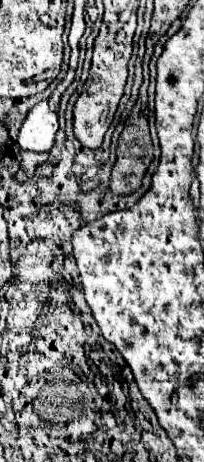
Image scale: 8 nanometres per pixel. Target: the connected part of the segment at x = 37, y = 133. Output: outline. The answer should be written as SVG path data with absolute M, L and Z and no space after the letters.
M71 53L69 59L69 68L65 79L55 87L53 95L47 101L37 103L25 117L21 129L19 129L19 137L17 143L21 147L21 151L33 151L33 153L47 153L53 143L55 143L55 133L59 129L57 123L57 111L59 111L59 99L65 93L65 89L69 87L75 77L76 68L78 66L78 58L75 65L71 63Z

